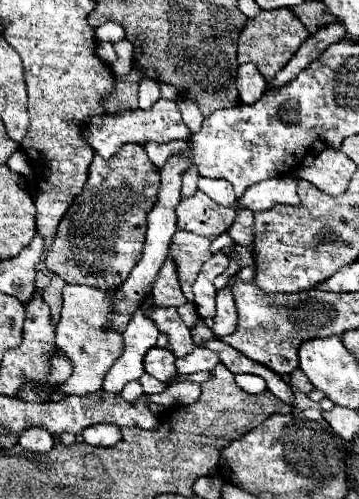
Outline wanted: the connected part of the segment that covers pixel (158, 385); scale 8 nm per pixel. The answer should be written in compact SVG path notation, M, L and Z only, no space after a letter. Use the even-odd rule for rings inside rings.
M143 374L143 376L139 378L139 382L143 384L143 392L145 392L145 394L159 394L159 392L163 392L163 390L167 388L165 382L159 382L157 378L153 378L153 376L149 376L149 374Z

